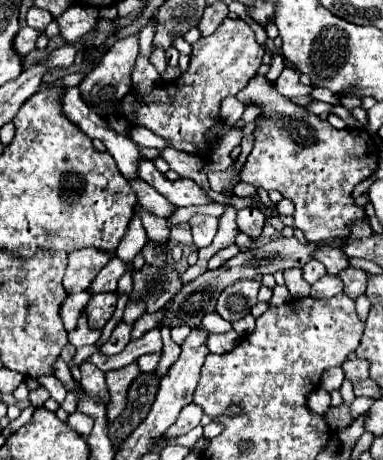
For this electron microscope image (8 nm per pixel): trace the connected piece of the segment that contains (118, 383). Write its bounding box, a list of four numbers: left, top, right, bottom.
[106,362,140,424]

